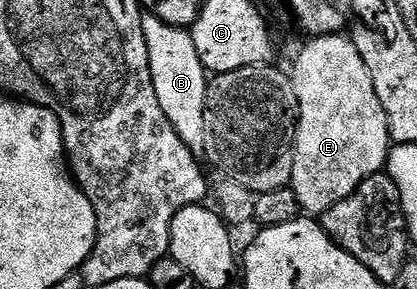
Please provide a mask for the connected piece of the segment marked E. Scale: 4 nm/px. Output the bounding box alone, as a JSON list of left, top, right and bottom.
[289,35,388,215]

